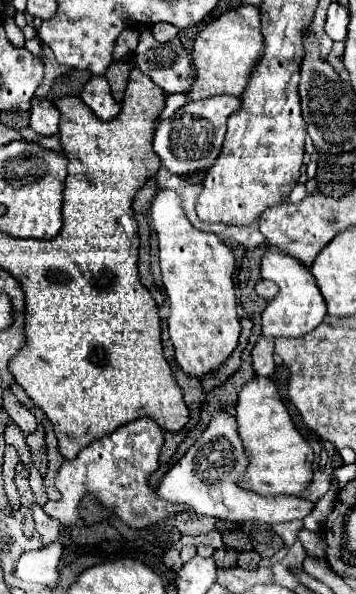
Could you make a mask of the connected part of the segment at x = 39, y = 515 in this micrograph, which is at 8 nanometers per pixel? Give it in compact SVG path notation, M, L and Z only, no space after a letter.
M41 505L33 507L33 517L35 517L35 523L37 523L37 531L41 533L45 545L51 543L51 541L55 541L57 535L59 535L59 523L57 523L53 517L49 517L49 515L43 511Z

